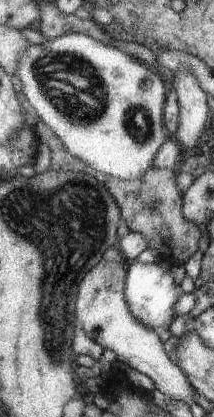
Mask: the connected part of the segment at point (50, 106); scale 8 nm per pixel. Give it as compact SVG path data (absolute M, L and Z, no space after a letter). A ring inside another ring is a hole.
M68 33L55 39L46 39L39 45L30 45L21 53L17 68L17 76L23 83L25 104L32 112L35 113L36 119L46 123L52 129L52 132L61 140L72 156L80 159L83 163L94 167L96 170L110 175L120 180L130 180L141 177L150 167L157 150L166 139L171 138L163 121L163 110L165 107L165 98L169 85L163 76L150 65L143 63L141 60L131 57L129 54L122 52L112 45L104 44L102 41L94 40L89 36L80 33Z

